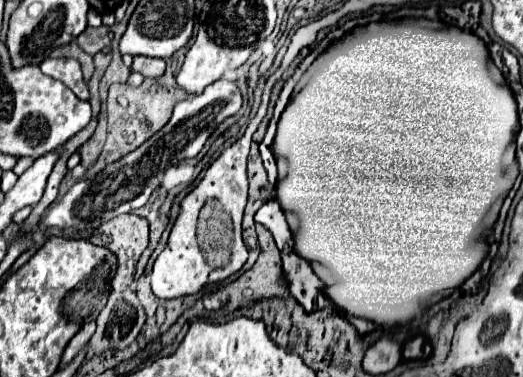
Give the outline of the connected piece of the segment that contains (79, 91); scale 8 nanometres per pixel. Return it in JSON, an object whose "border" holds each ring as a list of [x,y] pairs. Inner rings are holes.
{"border":[[[44,59],[44,63],[40,65],[42,73],[56,79],[56,81],[62,81],[78,99],[82,101],[88,101],[90,99],[90,93],[88,93],[88,87],[82,79],[82,71],[80,71],[80,63],[76,59]]]}

